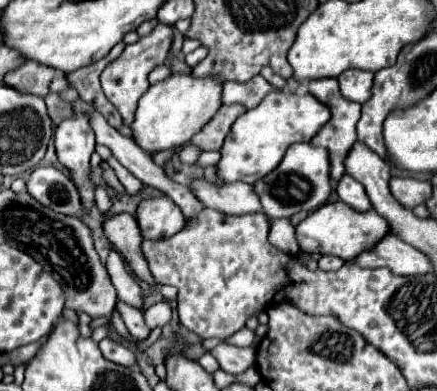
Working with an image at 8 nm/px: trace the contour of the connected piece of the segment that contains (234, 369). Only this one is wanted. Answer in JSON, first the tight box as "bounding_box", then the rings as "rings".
{"bounding_box":[209,343,255,375],"rings":[[[219,343],[209,353],[219,361],[221,369],[231,375],[239,375],[255,365],[255,349],[253,347],[241,349],[241,347],[233,347],[227,343]]]}

